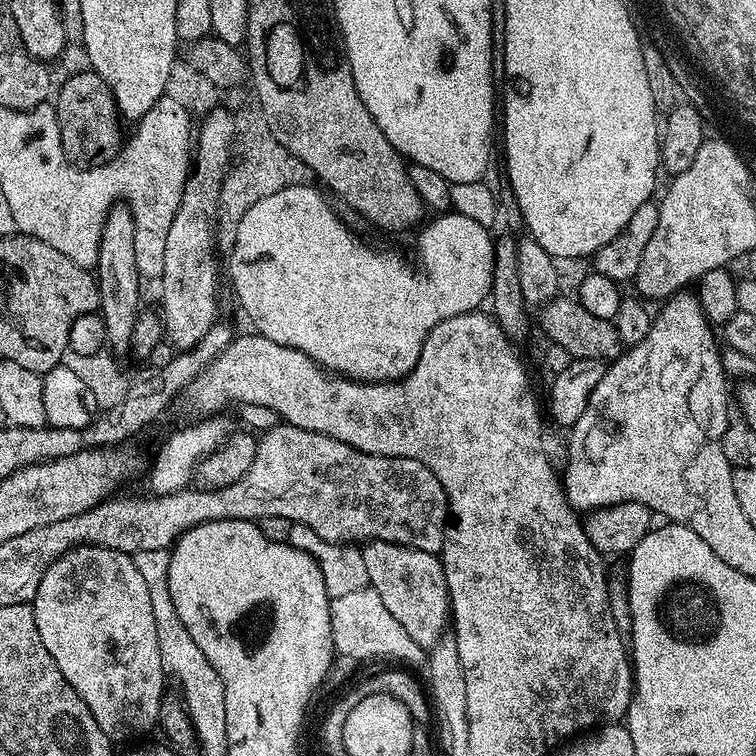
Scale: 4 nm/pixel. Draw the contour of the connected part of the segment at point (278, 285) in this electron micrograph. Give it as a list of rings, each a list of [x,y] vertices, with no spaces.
[[[287,187],[286,190],[278,190],[274,194],[266,194],[266,198],[258,198],[246,214],[242,214],[242,220],[237,226],[237,237],[230,245],[232,252],[228,256],[228,276],[232,279],[232,288],[240,299],[240,308],[252,319],[252,324],[259,335],[270,338],[270,342],[278,342],[282,346],[290,346],[294,350],[302,350],[315,364],[328,369],[337,376],[346,376],[349,380],[362,380],[375,382],[378,380],[400,380],[414,368],[418,358],[422,354],[424,339],[430,329],[440,320],[451,316],[457,316],[463,312],[474,312],[481,307],[484,299],[489,299],[488,291],[492,288],[492,275],[496,272],[496,248],[492,245],[494,236],[489,229],[484,228],[474,218],[466,218],[455,210],[449,210],[443,214],[433,215],[419,229],[416,236],[416,264],[407,264],[396,252],[383,252],[380,248],[371,248],[360,236],[355,236],[353,229],[340,219],[340,213],[334,207],[331,208],[328,196],[317,195],[316,192],[308,192],[308,188]]]

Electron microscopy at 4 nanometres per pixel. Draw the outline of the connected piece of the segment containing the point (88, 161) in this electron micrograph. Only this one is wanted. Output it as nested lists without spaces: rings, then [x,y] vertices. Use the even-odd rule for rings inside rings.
[[[91,70],[76,72],[55,93],[54,107],[58,118],[58,130],[62,138],[62,150],[70,163],[78,168],[97,168],[100,164],[110,164],[120,152],[122,136],[116,133],[118,113],[114,94],[98,73]]]

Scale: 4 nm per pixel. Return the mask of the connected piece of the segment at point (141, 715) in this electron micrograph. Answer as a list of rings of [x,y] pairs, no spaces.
[[[79,544],[71,548],[48,567],[46,574],[42,574],[36,597],[30,603],[42,646],[46,646],[50,658],[58,662],[62,678],[66,678],[66,682],[78,690],[78,698],[90,706],[90,714],[94,716],[94,722],[98,722],[102,734],[119,742],[144,736],[157,727],[160,706],[166,699],[166,673],[158,650],[158,626],[154,626],[150,589],[142,574],[138,574],[138,566],[134,566],[129,553],[97,544]]]

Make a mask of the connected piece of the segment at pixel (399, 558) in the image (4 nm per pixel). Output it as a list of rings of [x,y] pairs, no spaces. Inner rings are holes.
[[[369,540],[362,548],[362,562],[366,562],[368,587],[375,590],[378,598],[382,598],[386,610],[394,614],[394,619],[401,624],[402,630],[406,630],[406,634],[410,634],[410,638],[414,638],[414,642],[420,648],[425,650],[433,648],[440,641],[440,637],[445,635],[447,628],[444,627],[449,627],[450,624],[448,587],[441,557],[435,552],[391,544],[385,540]]]

